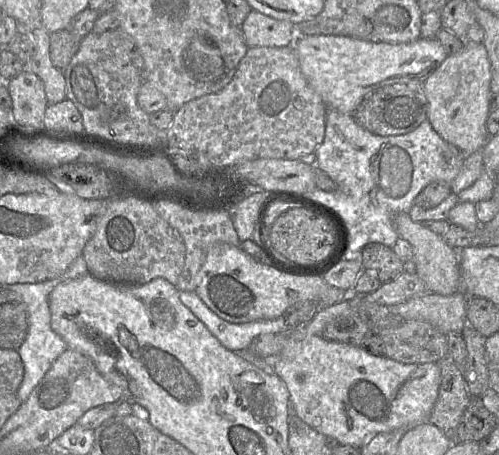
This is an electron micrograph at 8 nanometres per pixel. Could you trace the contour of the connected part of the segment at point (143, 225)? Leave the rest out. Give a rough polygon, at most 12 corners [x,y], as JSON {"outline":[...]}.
{"outline":[[108,199],[89,274],[176,286],[186,247],[153,205]]}

